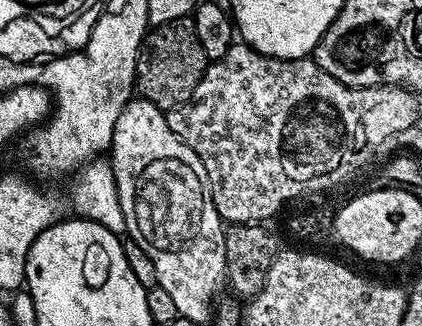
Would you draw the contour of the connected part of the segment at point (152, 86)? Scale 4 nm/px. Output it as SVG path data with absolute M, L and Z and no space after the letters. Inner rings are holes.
M190 17L181 18L178 22L162 23L157 29L154 27L144 39L135 69L135 86L140 97L149 100L159 110L175 110L196 91L208 65L209 60Z

